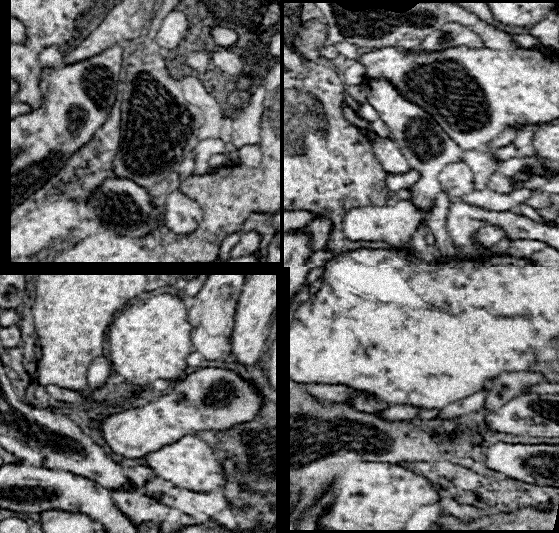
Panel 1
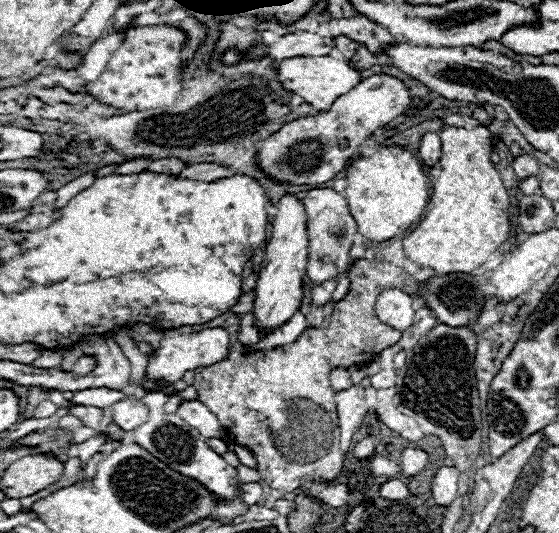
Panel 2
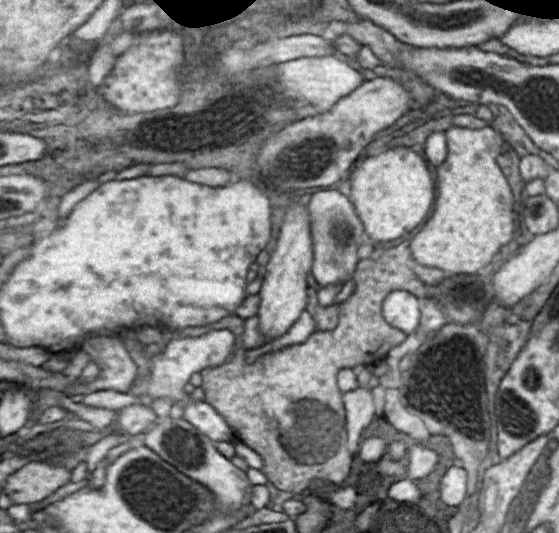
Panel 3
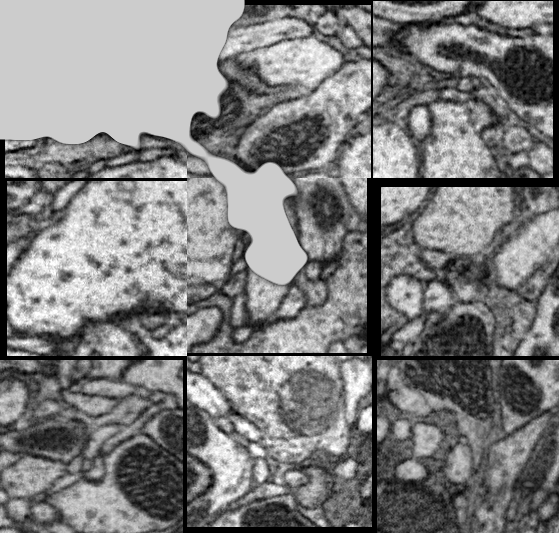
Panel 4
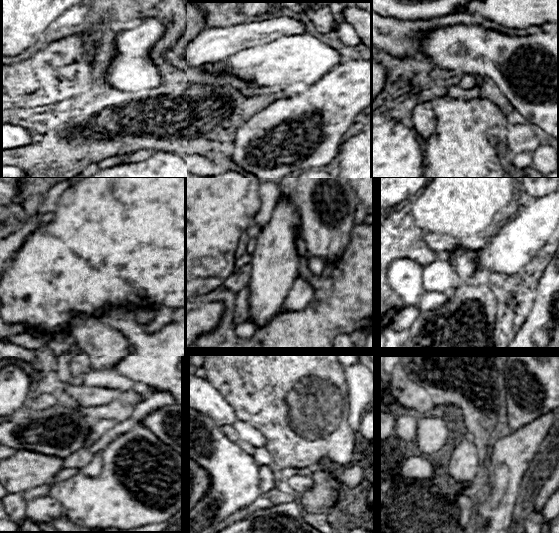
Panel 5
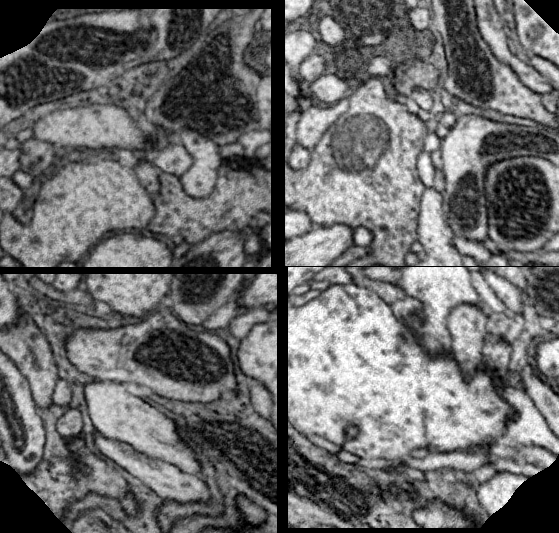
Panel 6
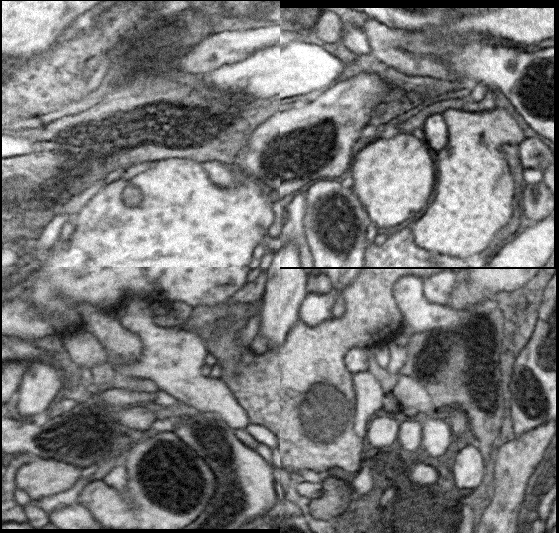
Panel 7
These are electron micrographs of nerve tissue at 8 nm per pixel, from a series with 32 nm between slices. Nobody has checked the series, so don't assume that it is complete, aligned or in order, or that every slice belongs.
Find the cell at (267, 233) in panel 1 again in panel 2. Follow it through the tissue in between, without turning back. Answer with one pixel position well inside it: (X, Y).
(320, 316)

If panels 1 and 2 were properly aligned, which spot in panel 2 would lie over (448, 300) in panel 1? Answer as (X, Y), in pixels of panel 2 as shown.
(116, 284)

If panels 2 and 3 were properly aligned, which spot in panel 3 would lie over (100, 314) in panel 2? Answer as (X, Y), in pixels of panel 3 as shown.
(106, 317)

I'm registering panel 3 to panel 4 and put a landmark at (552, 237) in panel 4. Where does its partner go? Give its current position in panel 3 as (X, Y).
(551, 258)

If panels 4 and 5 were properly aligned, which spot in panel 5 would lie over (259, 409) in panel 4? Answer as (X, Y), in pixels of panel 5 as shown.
(263, 415)

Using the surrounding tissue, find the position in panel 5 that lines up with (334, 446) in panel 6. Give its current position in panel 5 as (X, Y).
(119, 165)

